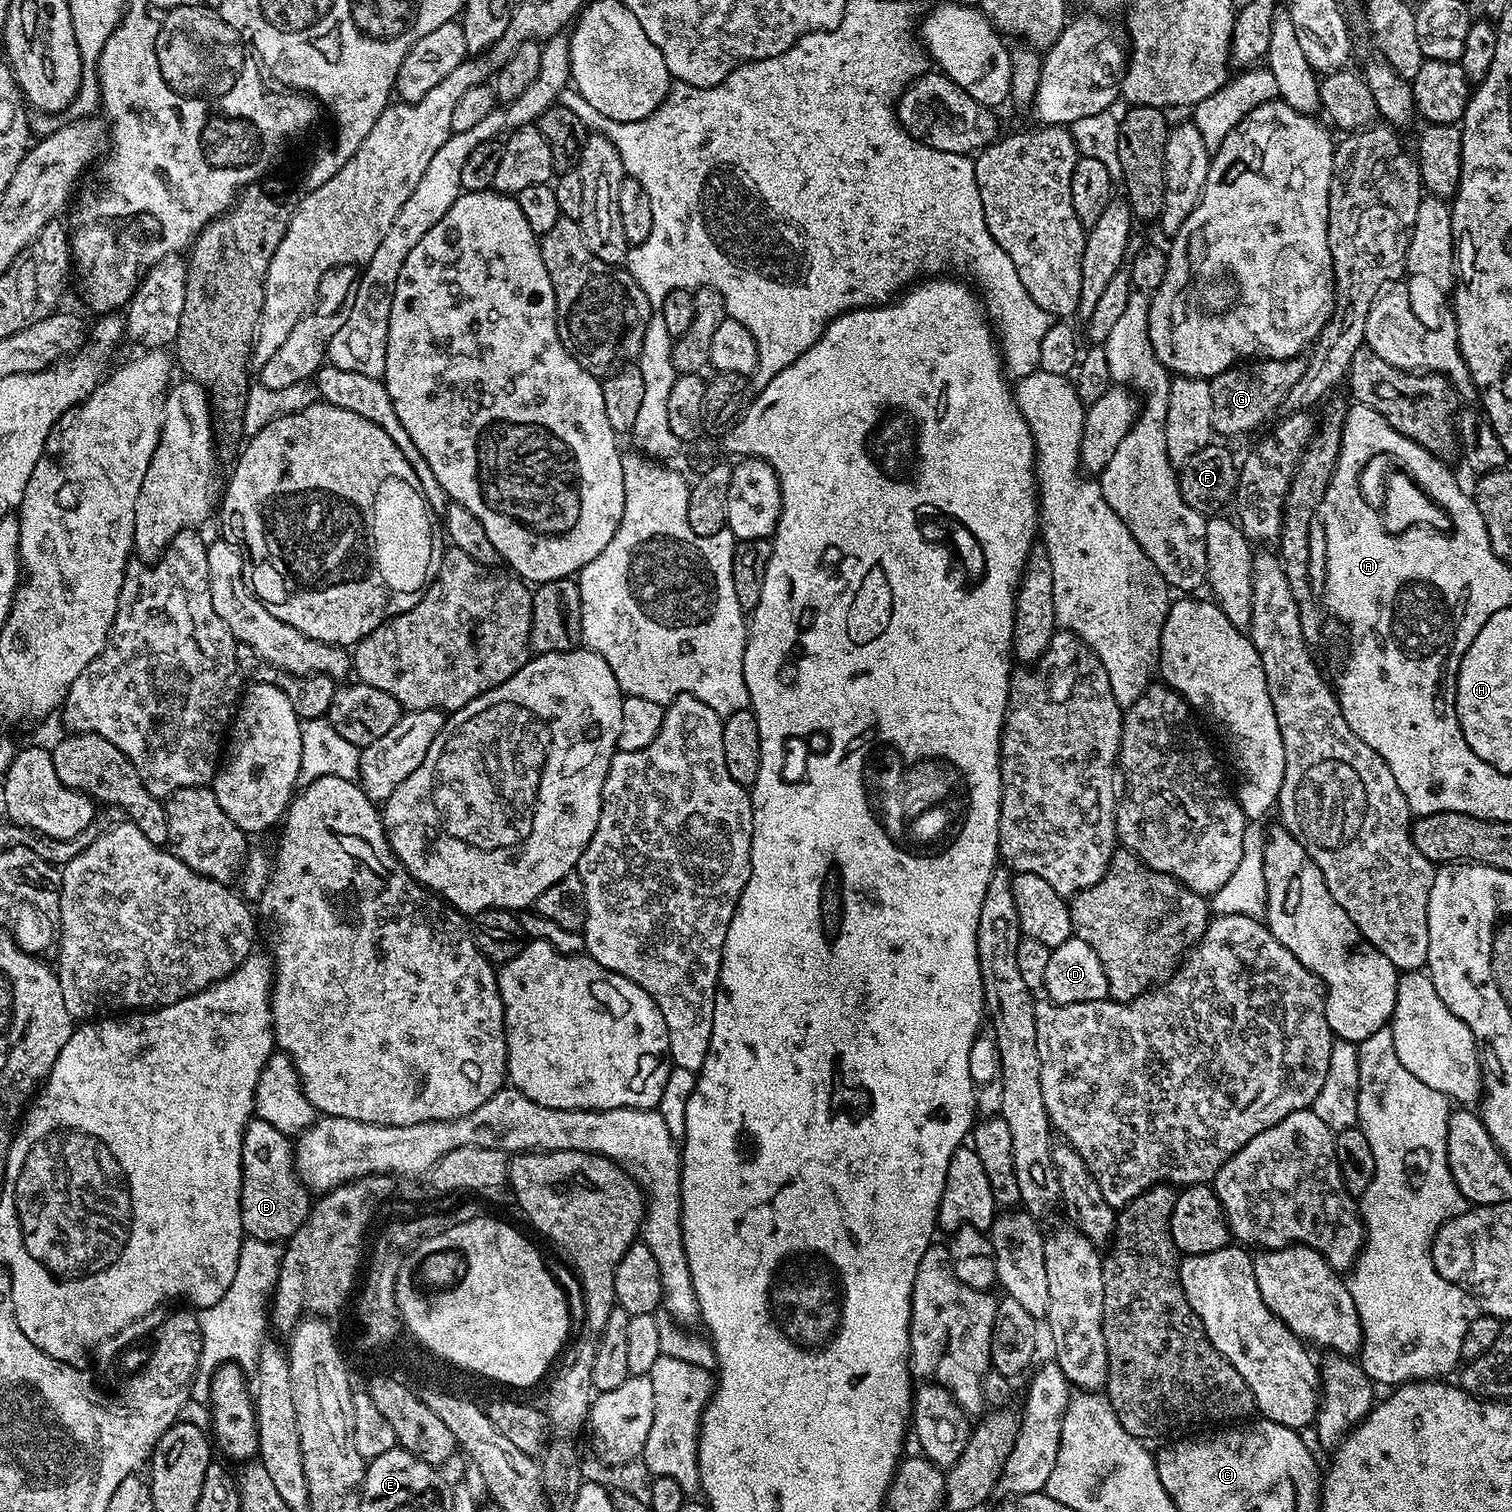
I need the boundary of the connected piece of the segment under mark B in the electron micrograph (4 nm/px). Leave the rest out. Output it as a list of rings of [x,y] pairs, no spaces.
[[[253,1118],[244,1131],[242,1148],[242,1226],[254,1240],[286,1242],[306,1222],[310,1211],[309,1189],[296,1175],[294,1144],[283,1132],[274,1130],[270,1122]]]

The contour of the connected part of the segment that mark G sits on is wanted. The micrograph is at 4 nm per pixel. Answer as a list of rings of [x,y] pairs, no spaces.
[[[1293,358],[1281,363],[1278,360],[1264,360],[1251,372],[1248,368],[1233,366],[1225,372],[1219,372],[1211,377],[1212,397],[1214,410],[1210,414],[1212,431],[1224,436],[1236,436],[1239,432],[1248,432],[1251,428],[1262,423],[1273,411],[1279,409],[1286,398],[1290,386],[1300,380],[1302,364],[1299,359]]]

